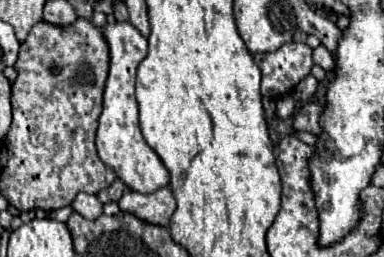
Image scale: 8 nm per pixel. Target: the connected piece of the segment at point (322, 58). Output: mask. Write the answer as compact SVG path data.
M318 46L316 50L314 50L314 62L320 66L320 68L324 68L326 72L334 72L334 60L332 60L332 56L330 56L330 52L324 48L324 46Z

